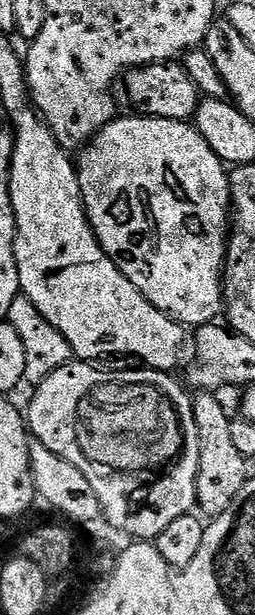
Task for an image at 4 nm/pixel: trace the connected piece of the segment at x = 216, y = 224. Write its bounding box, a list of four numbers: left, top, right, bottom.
[77,115,231,327]

